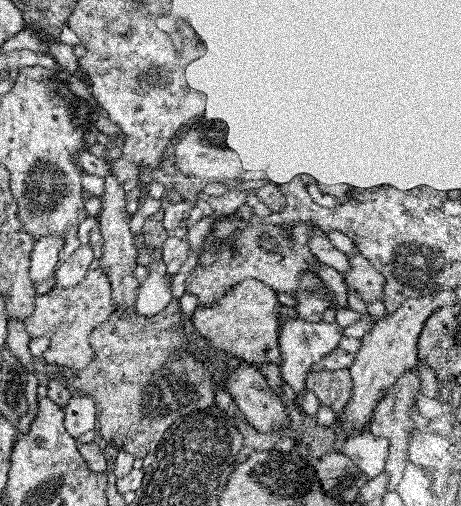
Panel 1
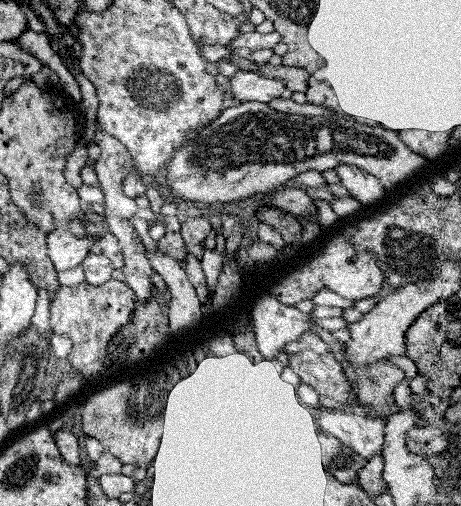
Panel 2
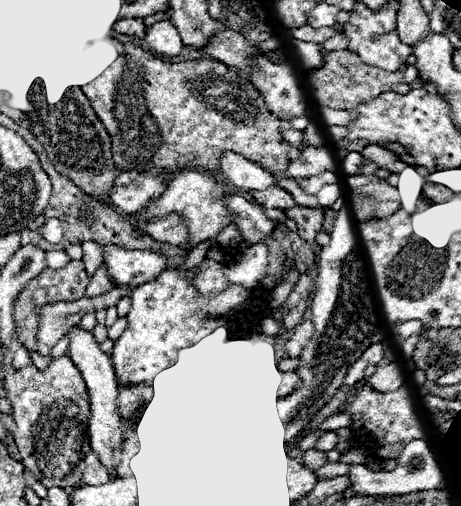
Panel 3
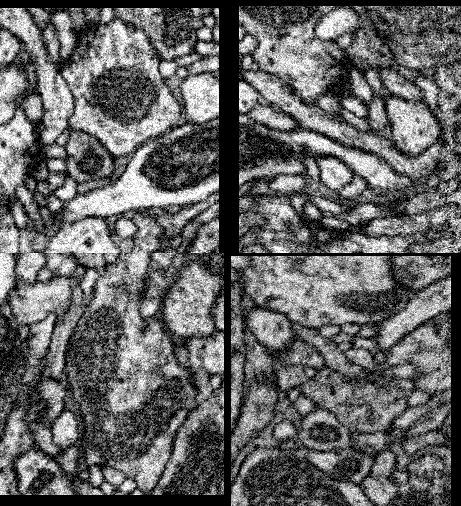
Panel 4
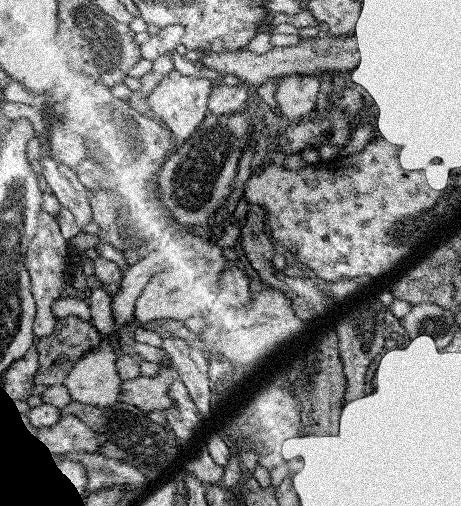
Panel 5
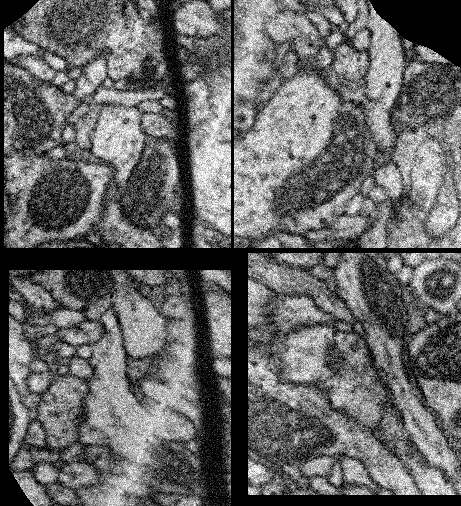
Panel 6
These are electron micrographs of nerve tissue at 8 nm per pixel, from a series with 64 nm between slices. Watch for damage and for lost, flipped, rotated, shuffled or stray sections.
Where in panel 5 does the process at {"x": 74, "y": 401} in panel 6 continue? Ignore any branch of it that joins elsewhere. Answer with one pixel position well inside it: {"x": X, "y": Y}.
{"x": 71, "y": 341}

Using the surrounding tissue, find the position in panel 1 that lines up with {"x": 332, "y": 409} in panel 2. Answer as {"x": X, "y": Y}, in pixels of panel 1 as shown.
{"x": 344, "y": 424}

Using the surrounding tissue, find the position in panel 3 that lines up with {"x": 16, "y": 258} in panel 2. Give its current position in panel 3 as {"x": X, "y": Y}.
{"x": 314, "y": 62}

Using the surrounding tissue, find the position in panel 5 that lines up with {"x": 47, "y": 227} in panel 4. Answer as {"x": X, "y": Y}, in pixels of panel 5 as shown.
{"x": 122, "y": 312}

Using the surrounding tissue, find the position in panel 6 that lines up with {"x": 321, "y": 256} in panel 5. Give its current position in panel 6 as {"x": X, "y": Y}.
{"x": 249, "y": 223}

